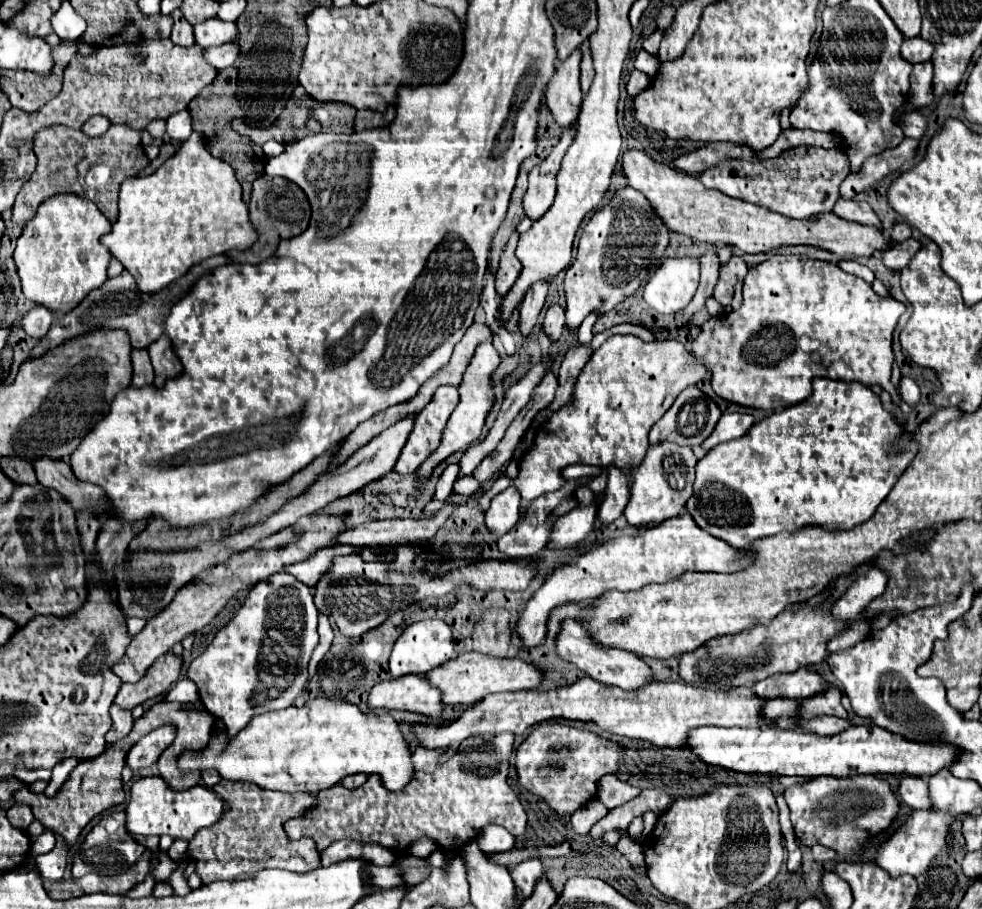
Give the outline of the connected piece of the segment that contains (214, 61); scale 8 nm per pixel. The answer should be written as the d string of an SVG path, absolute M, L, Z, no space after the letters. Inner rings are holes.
M225 43L221 47L209 47L209 49L205 49L203 57L209 65L217 65L217 71L227 69L237 59L237 45Z

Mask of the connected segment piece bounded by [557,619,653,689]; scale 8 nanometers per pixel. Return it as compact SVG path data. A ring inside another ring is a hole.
M573 619L563 621L561 633L557 637L557 653L567 659L569 663L577 665L585 675L593 677L595 681L607 683L607 685L617 685L621 689L637 689L645 683L651 683L651 669L647 663L643 663L637 655L623 651L623 649L607 649L603 645L597 645L597 641L593 641L593 637L589 637L589 631L579 625Z

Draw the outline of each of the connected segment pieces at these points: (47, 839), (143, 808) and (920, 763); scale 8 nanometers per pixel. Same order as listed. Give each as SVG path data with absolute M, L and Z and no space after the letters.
M45 831L43 835L39 837L31 837L31 849L29 849L29 855L31 857L37 857L37 855L43 855L43 853L49 853L55 845L55 835L53 831Z
M151 775L151 777L137 779L131 787L131 801L127 805L127 829L131 833L141 833L145 837L147 835L171 835L173 839L191 841L199 829L215 825L221 819L221 815L223 815L223 801L217 797L217 793L213 793L213 789L203 787L203 785L195 785L185 791L173 791L161 775Z
M861 725L845 729L843 733L823 737L807 731L781 731L775 727L765 729L741 729L741 727L697 727L691 729L685 745L689 751L701 759L707 765L731 769L737 773L763 773L763 775L799 775L799 777L853 777L861 773L871 775L885 775L885 773L907 773L917 777L929 777L941 771L943 767L949 767L949 761L953 761L953 753L949 753L949 745L935 747L935 745L921 745L917 741L905 741L903 737L893 737L893 733L885 733L885 729L877 729L877 725Z

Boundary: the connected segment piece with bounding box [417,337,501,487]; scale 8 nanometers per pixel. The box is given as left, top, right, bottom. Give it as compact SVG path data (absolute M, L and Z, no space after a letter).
M493 337L477 345L477 349L475 349L475 353L473 353L473 357L469 361L469 367L467 367L467 371L463 375L463 381L457 387L459 389L459 405L457 405L455 413L449 417L449 421L447 421L447 427L445 427L443 437L441 437L441 443L423 461L423 465L417 469L417 487L421 487L423 481L429 481L433 469L439 463L443 463L451 453L455 453L455 451L459 451L463 447L469 447L471 443L475 443L481 437L485 419L487 419L489 411L495 405L495 391L493 391L493 385L491 385L491 377L493 377L493 371L499 367L499 363L501 363L501 355L499 355L499 351L493 345Z

